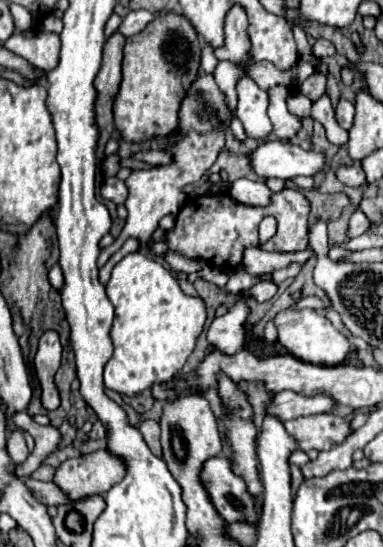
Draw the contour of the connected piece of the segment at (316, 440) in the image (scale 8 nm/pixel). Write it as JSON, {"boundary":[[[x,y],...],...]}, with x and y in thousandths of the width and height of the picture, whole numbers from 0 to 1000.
{"boundary":[[[820,757],[783,761],[742,771],[747,786],[778,804],[794,826],[804,823],[862,823],[893,812],[914,793],[914,771],[883,757]]]}

